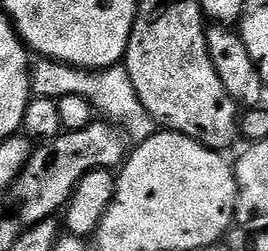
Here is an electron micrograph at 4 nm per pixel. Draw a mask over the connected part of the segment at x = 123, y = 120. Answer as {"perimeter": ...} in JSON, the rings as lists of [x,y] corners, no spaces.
{"perimeter":[[[36,59],[30,69],[30,91],[39,97],[57,99],[75,94],[85,97],[93,104],[96,111],[103,113],[102,117],[110,123],[116,124],[134,143],[141,143],[154,135],[157,123],[149,111],[139,102],[135,86],[131,83],[124,65],[113,65],[110,68],[92,69],[71,67],[69,64],[59,63],[57,60]]]}

